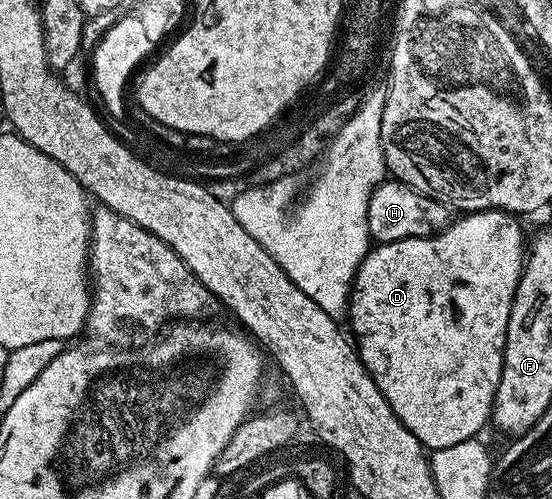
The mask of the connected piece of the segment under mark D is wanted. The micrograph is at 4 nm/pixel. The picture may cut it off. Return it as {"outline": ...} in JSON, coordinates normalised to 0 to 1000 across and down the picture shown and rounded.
{"outline":[[[864,421],[842,427],[821,443],[797,469],[784,477],[730,477],[719,485],[692,485],[676,491],[649,537],[645,557],[638,565],[638,591],[630,597],[629,643],[638,643],[636,667],[641,691],[652,703],[652,719],[670,745],[678,770],[685,770],[685,786],[699,794],[714,834],[728,842],[728,850],[777,904],[812,898],[862,878],[868,862],[886,852],[891,836],[895,794],[902,786],[902,762],[909,762],[909,729],[913,727],[913,691],[917,689],[917,657],[924,641],[924,617],[931,601],[931,585],[942,567],[942,549],[949,543],[953,523],[953,469],[942,455],[944,439],[915,421]]]}

